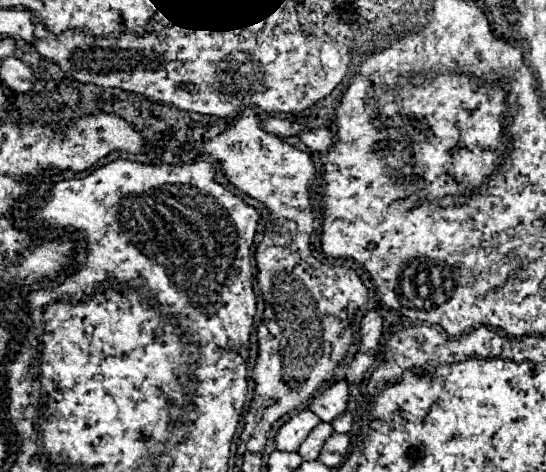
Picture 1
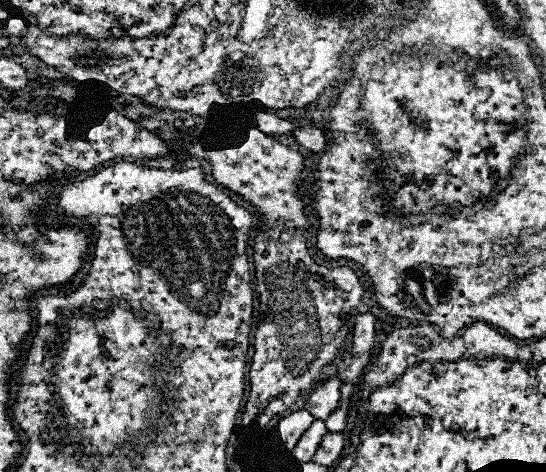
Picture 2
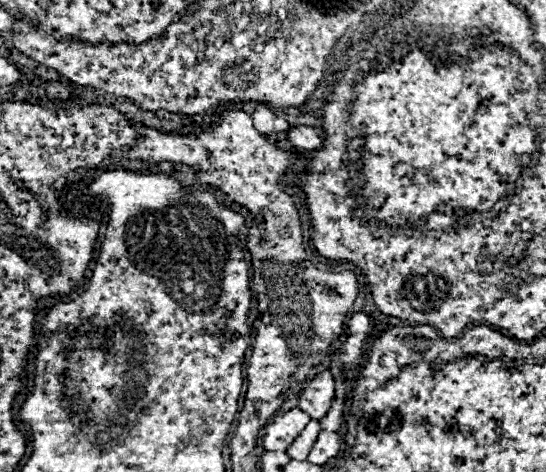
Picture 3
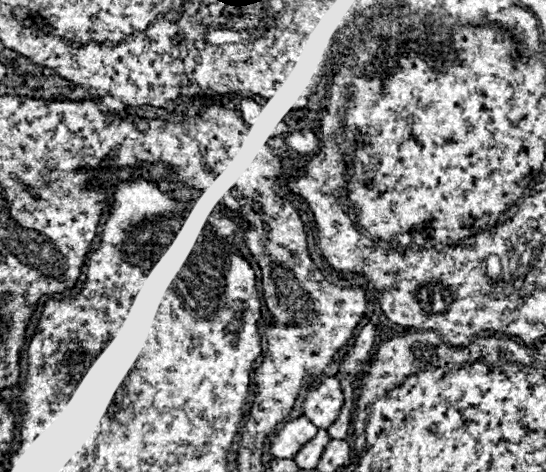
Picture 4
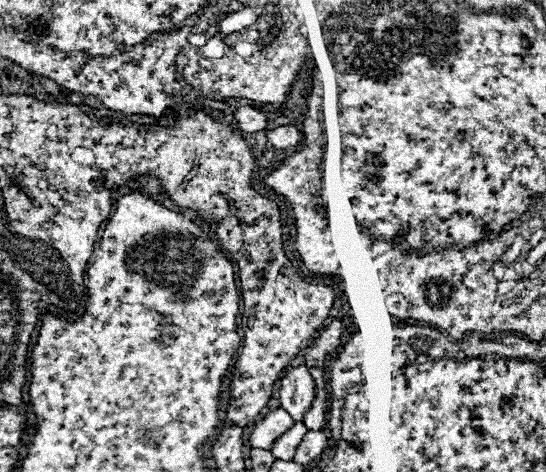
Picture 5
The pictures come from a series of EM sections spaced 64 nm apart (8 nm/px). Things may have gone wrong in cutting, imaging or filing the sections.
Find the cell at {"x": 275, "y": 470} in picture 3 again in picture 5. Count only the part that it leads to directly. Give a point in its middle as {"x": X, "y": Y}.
{"x": 263, "y": 462}

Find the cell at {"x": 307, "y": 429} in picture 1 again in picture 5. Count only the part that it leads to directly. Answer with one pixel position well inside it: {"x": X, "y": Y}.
{"x": 275, "y": 426}

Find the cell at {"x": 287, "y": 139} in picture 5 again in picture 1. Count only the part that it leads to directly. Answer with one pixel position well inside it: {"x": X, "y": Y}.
{"x": 321, "y": 141}

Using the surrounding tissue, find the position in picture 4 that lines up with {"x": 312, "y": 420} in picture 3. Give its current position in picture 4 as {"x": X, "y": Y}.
{"x": 325, "y": 429}

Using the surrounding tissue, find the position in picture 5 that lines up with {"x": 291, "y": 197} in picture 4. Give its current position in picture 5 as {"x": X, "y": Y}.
{"x": 277, "y": 193}

